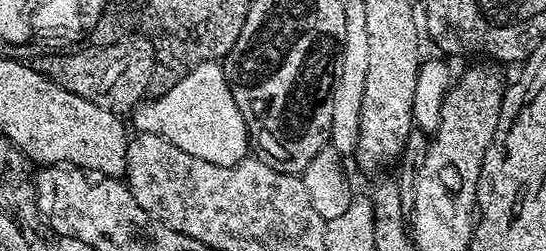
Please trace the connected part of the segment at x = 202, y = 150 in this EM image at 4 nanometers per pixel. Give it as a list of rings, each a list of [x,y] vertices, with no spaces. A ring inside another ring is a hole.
[[[202,62],[179,79],[169,92],[154,100],[144,100],[135,107],[135,130],[141,134],[156,134],[189,152],[201,156],[209,164],[236,166],[249,154],[249,135],[243,114],[233,100],[233,92],[219,62]]]

